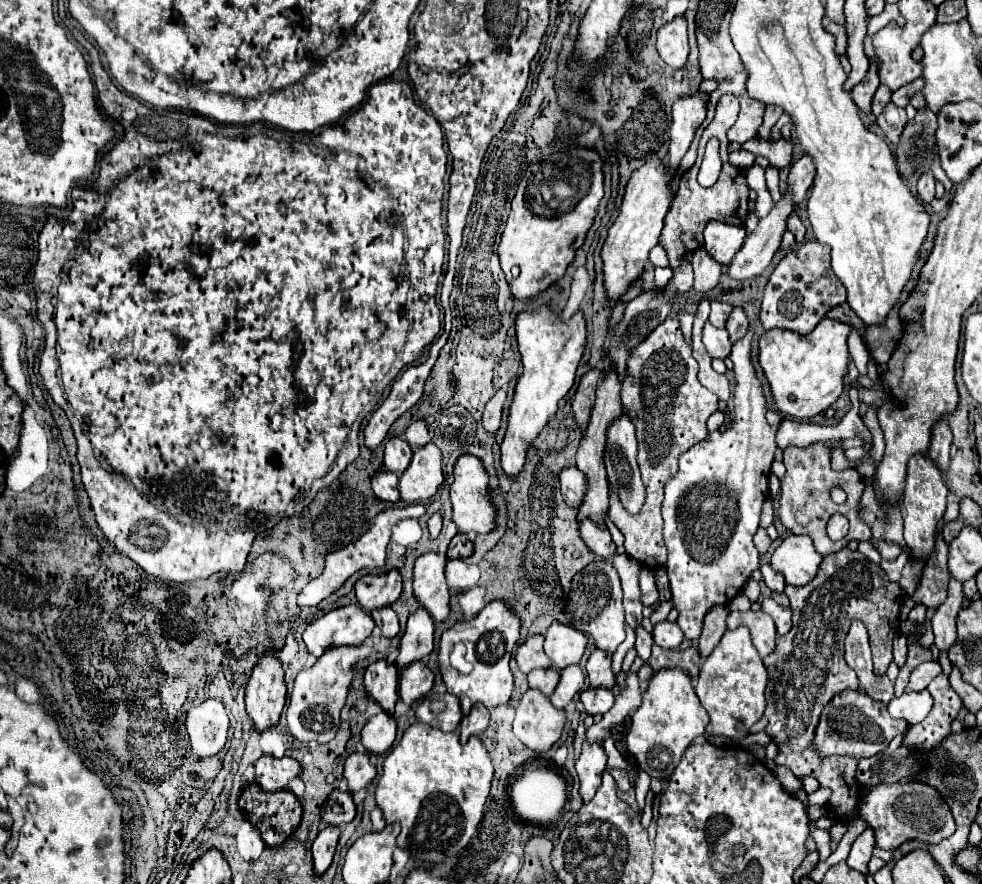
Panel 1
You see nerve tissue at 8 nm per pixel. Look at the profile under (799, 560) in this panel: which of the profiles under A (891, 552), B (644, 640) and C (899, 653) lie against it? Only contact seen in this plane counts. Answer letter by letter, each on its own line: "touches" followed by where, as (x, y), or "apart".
A: apart
B: apart
C: apart

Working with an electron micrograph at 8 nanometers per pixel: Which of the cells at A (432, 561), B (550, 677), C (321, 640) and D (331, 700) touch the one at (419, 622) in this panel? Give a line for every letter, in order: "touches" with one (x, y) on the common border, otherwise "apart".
A: touches (428, 614)
B: apart
C: apart
D: apart

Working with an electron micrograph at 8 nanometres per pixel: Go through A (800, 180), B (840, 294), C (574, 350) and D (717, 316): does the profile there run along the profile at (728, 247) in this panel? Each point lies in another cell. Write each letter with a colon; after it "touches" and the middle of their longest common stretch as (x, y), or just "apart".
A: apart
B: apart
C: apart
D: apart

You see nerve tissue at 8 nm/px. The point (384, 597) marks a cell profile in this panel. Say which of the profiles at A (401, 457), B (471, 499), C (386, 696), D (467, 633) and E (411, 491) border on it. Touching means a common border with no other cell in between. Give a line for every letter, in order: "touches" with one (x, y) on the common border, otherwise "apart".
A: apart
B: apart
C: apart
D: apart
E: apart

